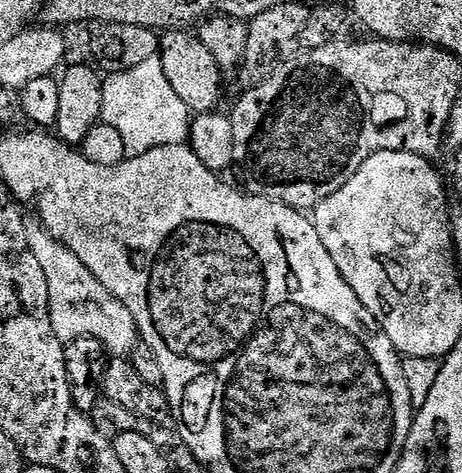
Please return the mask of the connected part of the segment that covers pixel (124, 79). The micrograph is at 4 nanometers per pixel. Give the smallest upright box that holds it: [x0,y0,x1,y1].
[99,56,190,156]

